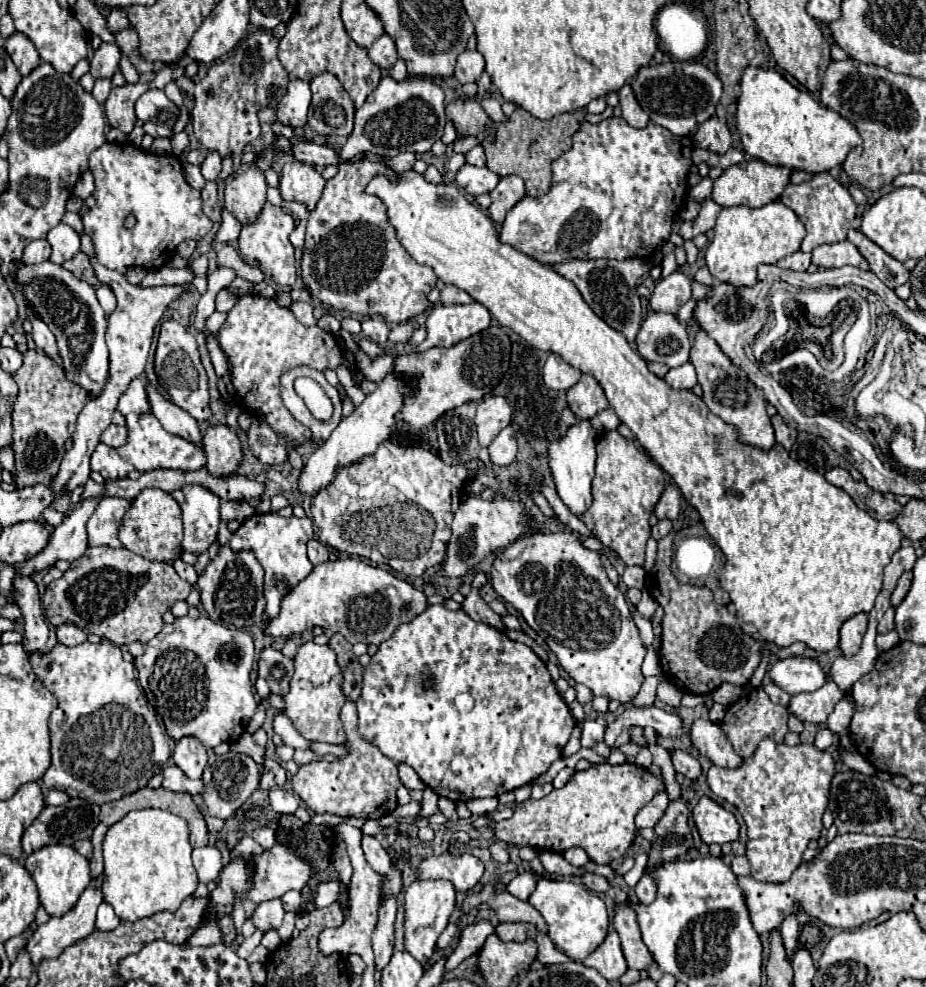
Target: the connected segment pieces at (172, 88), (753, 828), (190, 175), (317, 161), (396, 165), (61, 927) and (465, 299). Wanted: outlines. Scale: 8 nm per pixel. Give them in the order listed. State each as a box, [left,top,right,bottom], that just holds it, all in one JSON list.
[[163,81,183,107],[707,739,835,883],[183,163,206,191],[291,143,337,165],[389,153,415,171],[27,875,105,965],[441,285,471,305]]

